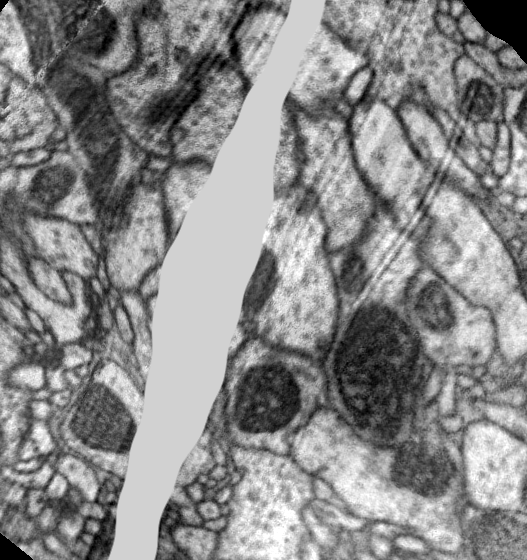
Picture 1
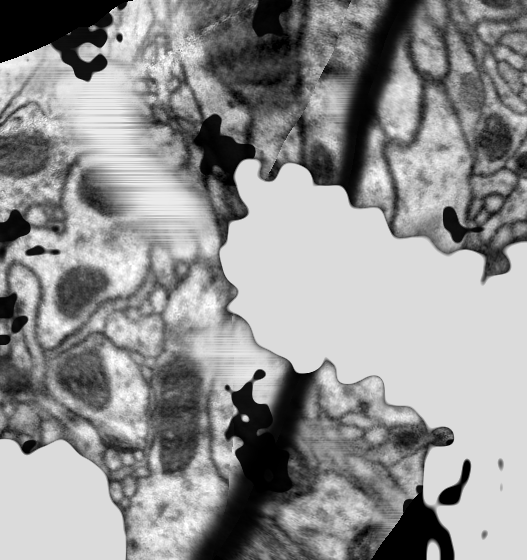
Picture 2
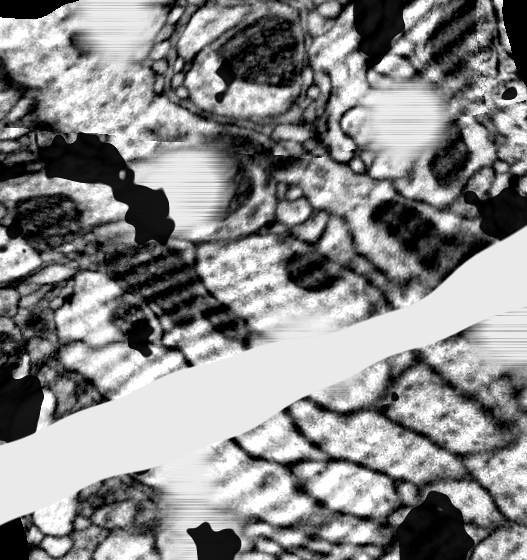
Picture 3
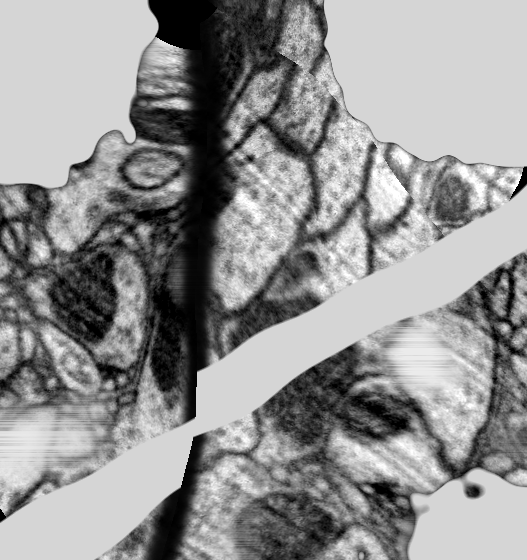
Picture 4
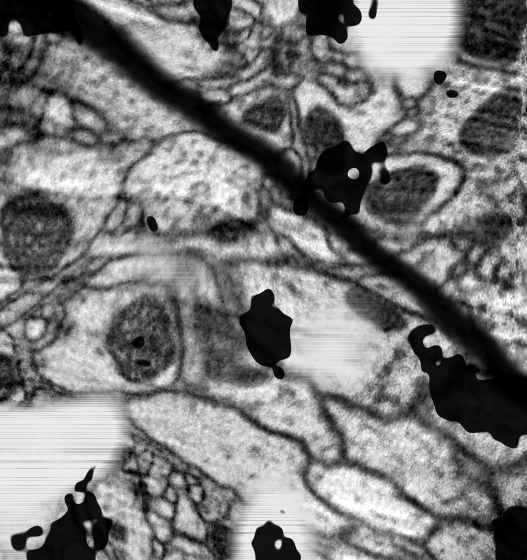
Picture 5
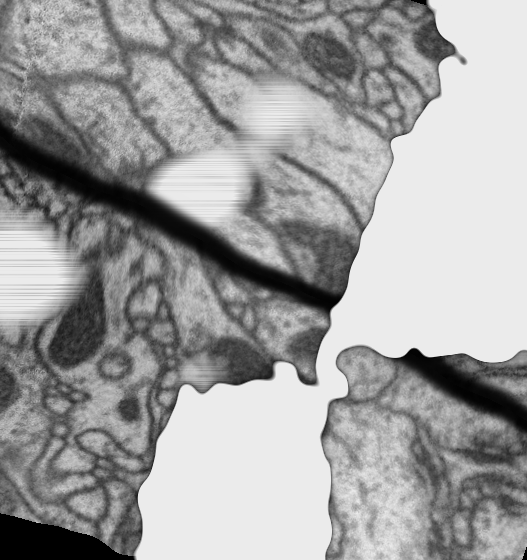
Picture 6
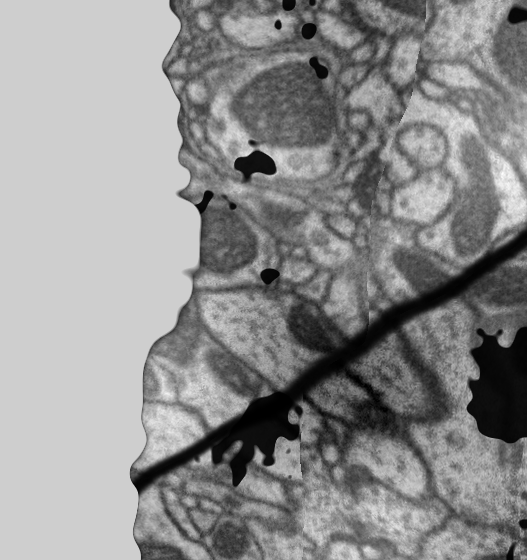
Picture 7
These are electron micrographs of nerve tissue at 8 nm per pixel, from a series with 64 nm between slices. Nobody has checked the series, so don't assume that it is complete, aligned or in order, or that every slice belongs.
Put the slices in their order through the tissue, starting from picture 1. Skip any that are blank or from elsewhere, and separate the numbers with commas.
1, 7, 3, 4, 6, 2, 5

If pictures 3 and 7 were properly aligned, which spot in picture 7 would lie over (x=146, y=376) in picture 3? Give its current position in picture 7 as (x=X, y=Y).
(x=161, y=440)

